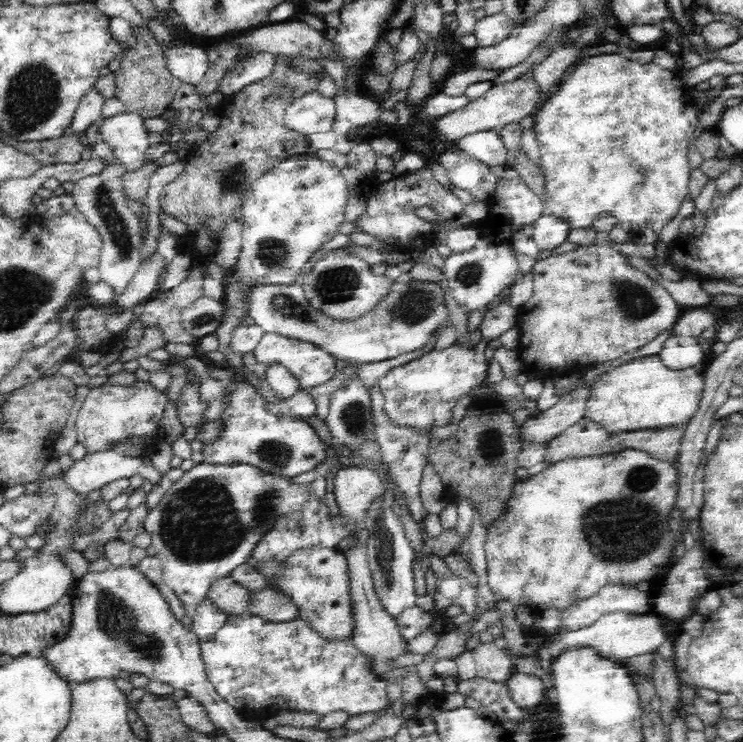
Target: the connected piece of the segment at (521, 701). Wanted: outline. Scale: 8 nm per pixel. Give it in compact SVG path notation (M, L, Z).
M516 672L506 682L516 706L525 710L539 704L545 694L542 680L534 675Z

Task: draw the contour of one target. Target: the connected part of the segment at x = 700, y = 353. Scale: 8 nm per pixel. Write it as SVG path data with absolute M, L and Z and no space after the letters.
M670 336L659 353L663 363L672 370L696 367L705 362L706 355L695 337Z

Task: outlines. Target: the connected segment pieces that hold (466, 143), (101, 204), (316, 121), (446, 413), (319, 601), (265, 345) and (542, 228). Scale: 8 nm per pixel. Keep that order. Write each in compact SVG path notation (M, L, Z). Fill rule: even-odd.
M496 128L462 135L458 140L458 148L464 154L480 160L488 166L502 166L510 158L510 149L506 147L506 140L502 138L501 132Z
M112 168L112 170L106 170L103 174L79 179L74 182L74 189L71 191L76 208L86 216L86 219L100 233L102 248L95 268L100 273L100 282L108 284L116 295L121 295L128 288L132 278L140 270L138 248L142 244L144 235L142 218L131 212L125 203L123 186L118 179L124 174L123 168Z
M310 91L296 96L284 110L284 122L288 129L302 135L329 131L334 120L335 102L320 93Z
M451 346L394 367L378 382L382 388L380 409L392 426L418 429L444 425L451 417L451 409L457 400L488 378L488 361L472 349Z
M306 546L280 560L280 572L266 576L266 587L276 589L297 609L297 618L325 642L354 642L356 616L352 611L349 560L337 547Z
M264 332L262 338L256 344L256 348L252 351L254 352L254 358L268 369L277 364L284 366L288 373L292 374L300 383L301 388L320 386L332 379L337 372L335 367L336 358L316 347L316 345L296 339L282 338L280 334L272 332Z
M542 215L533 226L533 240L538 249L554 249L568 241L570 223L564 218Z

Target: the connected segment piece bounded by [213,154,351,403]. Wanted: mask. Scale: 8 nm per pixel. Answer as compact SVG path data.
M298 154L286 158L276 169L270 170L264 174L252 189L248 190L246 203L243 205L242 213L243 231L241 234L240 252L235 266L230 270L226 270L226 277L223 279L225 286L224 296L222 298L222 318L220 324L214 328L214 334L218 337L220 348L224 348L222 352L226 361L246 377L247 383L252 385L266 402L280 403L284 400L274 396L268 382L265 379L257 377L248 370L242 361L243 354L236 352L226 352L226 346L230 344L230 338L235 328L240 324L244 324L244 320L248 318L252 306L251 292L256 288L264 288L264 286L284 286L288 284L300 283L300 273L304 264L308 262L308 258L324 244L328 242L337 233L337 227L345 221L344 203L351 192L347 189L347 182L343 178L340 170L331 166L328 162L318 160L313 154Z

